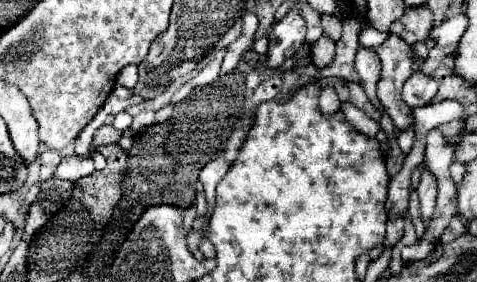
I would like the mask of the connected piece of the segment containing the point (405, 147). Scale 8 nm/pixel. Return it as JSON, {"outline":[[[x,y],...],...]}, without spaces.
{"outline":[[[405,128],[401,130],[397,142],[399,142],[399,148],[403,150],[403,154],[409,154],[411,152],[411,146],[413,146],[413,140],[415,140],[415,132],[411,128]]]}

